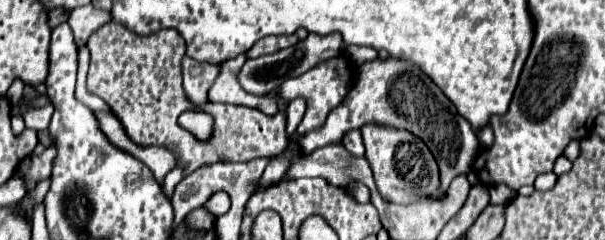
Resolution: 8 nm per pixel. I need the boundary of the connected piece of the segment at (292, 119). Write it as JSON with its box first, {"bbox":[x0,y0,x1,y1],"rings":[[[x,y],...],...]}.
{"bbox":[286,98,306,138],"rings":[[[296,98],[288,104],[288,108],[286,108],[286,130],[288,130],[286,134],[288,134],[288,138],[296,132],[296,126],[300,124],[300,120],[304,116],[304,110],[306,110],[304,98]]]}

